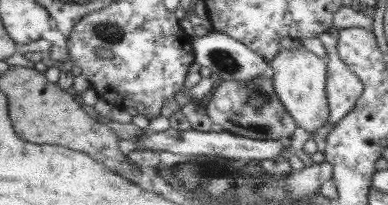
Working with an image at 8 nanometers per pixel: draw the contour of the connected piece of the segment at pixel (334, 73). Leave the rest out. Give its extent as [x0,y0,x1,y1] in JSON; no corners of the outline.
[319,30,365,123]

